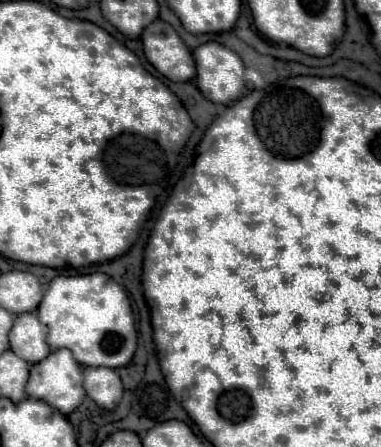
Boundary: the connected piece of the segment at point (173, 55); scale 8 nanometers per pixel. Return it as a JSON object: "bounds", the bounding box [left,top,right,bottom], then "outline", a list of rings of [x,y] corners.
{"bounds":[142,20,196,82],"outline":[[[156,20],[146,26],[142,44],[146,60],[168,80],[188,82],[196,76],[192,54],[170,24]]]}

